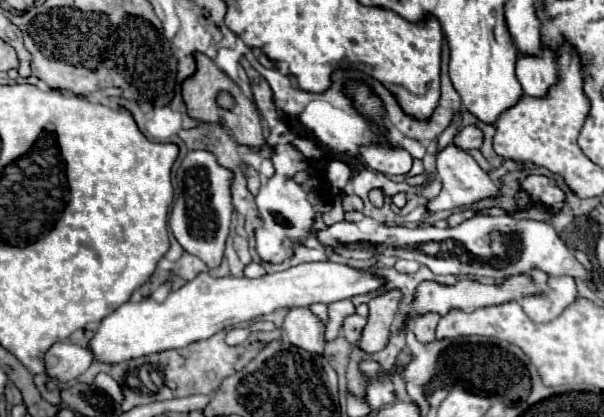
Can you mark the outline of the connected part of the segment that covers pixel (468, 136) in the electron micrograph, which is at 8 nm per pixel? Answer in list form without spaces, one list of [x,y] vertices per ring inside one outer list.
[[[467,125],[459,131],[459,135],[455,137],[453,141],[457,147],[463,147],[463,149],[477,149],[483,145],[483,131],[477,127],[477,125]]]

